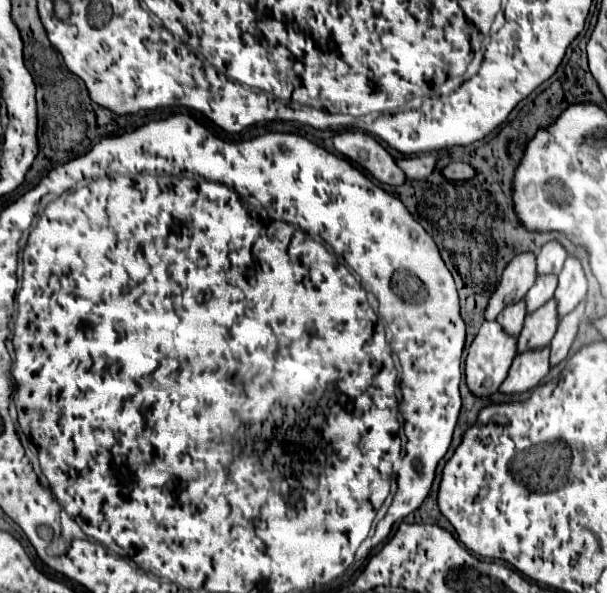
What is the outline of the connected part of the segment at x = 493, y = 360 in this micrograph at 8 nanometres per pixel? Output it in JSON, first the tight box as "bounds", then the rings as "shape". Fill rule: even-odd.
{"bounds":[464,322,516,398],"shape":[[[484,322],[478,336],[474,338],[474,342],[468,350],[468,358],[466,358],[464,376],[466,376],[466,384],[468,384],[470,392],[478,398],[492,396],[500,388],[504,378],[508,376],[508,370],[510,370],[514,356],[516,356],[516,338],[508,336],[500,328],[498,322]]]}

